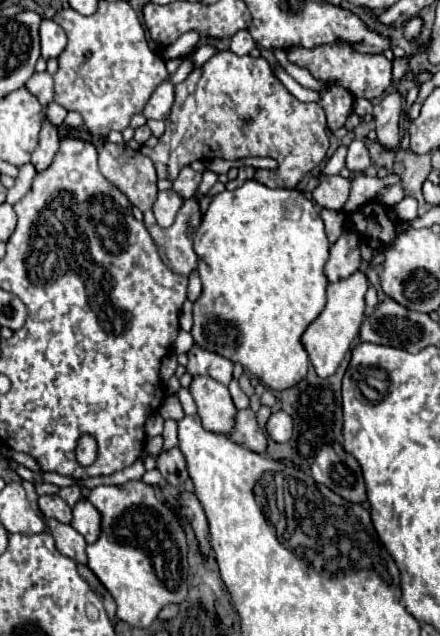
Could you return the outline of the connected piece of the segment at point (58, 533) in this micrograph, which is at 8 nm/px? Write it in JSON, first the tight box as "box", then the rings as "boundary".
{"box":[47,518,87,564],"boundary":[[[49,518],[47,526],[49,526],[49,532],[55,538],[57,550],[61,550],[61,554],[65,554],[67,558],[73,558],[79,564],[87,564],[87,558],[85,558],[87,542],[71,524],[63,524],[55,518]]]}

